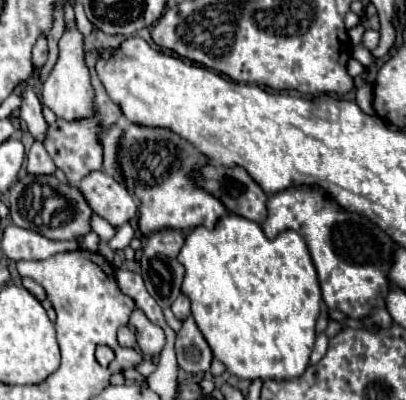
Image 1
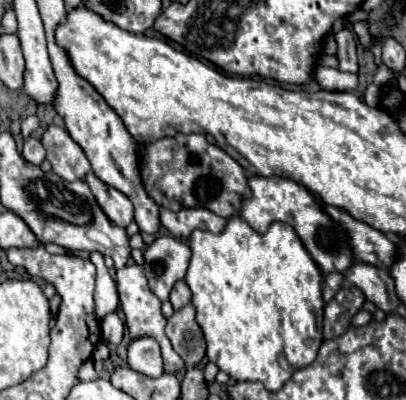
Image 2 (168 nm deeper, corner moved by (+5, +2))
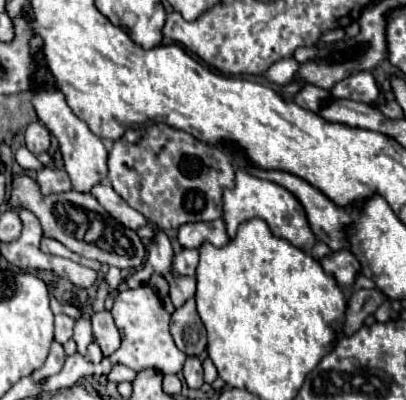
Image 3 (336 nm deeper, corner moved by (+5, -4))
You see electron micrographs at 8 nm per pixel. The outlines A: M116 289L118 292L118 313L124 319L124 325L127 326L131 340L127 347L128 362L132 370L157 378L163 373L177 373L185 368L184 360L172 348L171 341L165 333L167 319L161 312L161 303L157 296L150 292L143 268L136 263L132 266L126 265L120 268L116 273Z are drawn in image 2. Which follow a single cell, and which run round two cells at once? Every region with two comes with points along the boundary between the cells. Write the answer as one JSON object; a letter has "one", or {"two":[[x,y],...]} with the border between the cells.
{"A":{"two":[[131,339],[139,335],[150,335],[159,344],[164,372]]}}

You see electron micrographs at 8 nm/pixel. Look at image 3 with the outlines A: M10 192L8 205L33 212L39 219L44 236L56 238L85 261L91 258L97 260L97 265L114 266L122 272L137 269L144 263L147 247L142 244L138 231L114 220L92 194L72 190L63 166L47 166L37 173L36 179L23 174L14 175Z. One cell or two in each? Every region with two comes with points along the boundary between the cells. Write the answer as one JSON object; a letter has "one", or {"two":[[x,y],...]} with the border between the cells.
{"A":{"two":[[36,179],[37,188],[45,196],[71,189]]}}

